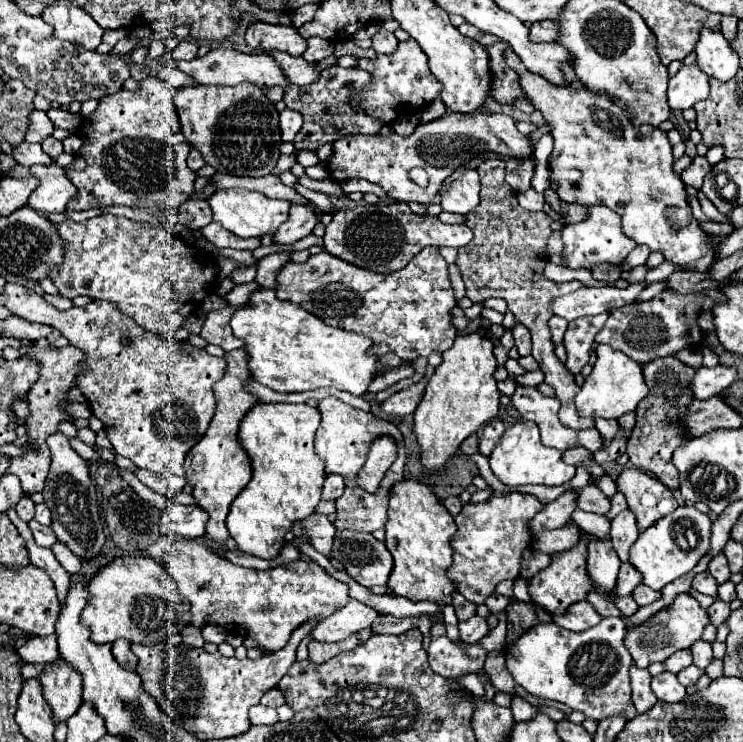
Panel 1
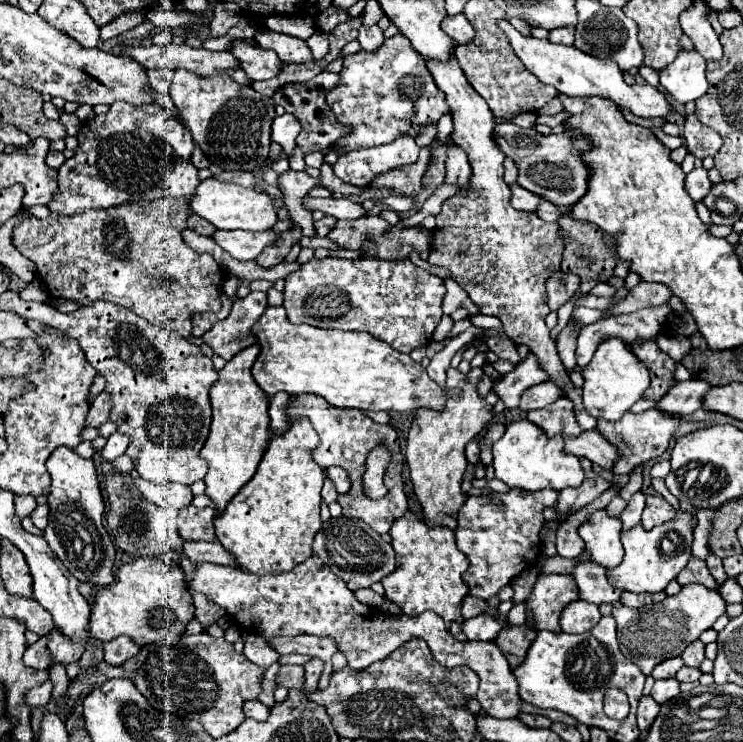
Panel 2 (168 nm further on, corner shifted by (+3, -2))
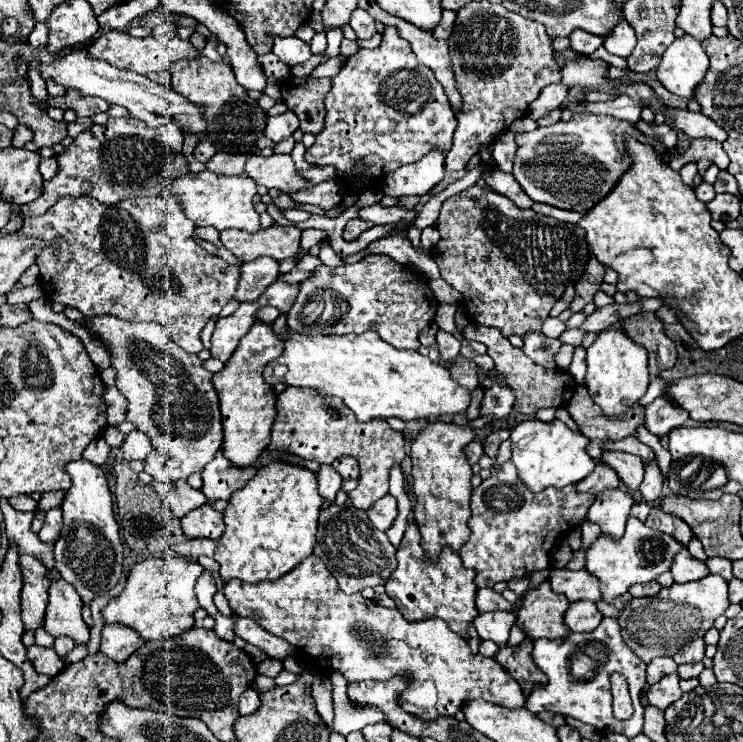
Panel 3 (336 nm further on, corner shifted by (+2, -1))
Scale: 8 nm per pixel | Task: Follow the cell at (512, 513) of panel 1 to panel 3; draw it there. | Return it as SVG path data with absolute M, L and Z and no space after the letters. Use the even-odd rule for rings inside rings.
M512 461L496 465L492 467L492 475L472 491L472 517L468 521L472 535L460 549L460 559L464 567L476 571L474 583L478 587L494 587L498 581L542 571L550 567L552 545L562 533L586 521L592 501L594 495L580 493L574 485L564 489L550 487L548 491L534 493L520 485Z

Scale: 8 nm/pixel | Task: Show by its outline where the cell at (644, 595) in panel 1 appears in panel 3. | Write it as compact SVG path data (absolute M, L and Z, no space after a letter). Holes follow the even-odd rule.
M650 581L650 583L632 585L628 593L630 593L632 597L652 597L652 595L656 595L660 589L662 589L662 587L660 587L660 583L656 583L656 581Z

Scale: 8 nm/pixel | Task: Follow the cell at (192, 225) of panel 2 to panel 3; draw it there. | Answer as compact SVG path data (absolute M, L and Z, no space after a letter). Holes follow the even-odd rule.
M196 227L196 231L194 231L194 239L210 253L210 255L218 255L218 257L222 257L222 259L226 259L226 261L230 261L230 263L238 263L238 265L242 265L232 253L228 253L228 249L220 243L220 237L218 237L218 231L214 229L214 227Z

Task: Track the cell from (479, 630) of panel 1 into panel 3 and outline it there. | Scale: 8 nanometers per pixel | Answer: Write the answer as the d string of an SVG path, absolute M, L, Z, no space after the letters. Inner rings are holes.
M492 611L492 613L480 613L474 619L474 627L482 639L490 639L498 645L506 645L514 621L516 621L516 613Z

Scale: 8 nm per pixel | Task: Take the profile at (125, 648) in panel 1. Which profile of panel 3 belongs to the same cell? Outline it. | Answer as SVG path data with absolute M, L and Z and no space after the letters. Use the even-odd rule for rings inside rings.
M114 623L114 625L104 625L102 627L100 651L114 661L128 659L142 645L144 645L144 639L140 635L136 635L136 631L132 631L126 625Z

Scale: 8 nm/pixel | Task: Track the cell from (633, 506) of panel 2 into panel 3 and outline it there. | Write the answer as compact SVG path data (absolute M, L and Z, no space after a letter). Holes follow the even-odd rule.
M652 459L648 465L646 465L646 475L644 475L644 481L640 485L640 493L646 501L656 501L660 499L662 495L662 483L664 483L664 475L656 463L656 459Z

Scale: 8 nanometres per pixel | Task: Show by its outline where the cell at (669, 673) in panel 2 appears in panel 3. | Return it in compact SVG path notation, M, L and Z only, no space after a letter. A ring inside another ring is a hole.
M656 657L656 659L652 659L652 661L648 663L648 669L646 669L646 681L648 681L650 685L654 685L654 683L658 683L664 675L674 673L676 667L678 667L678 665L674 663L672 657Z

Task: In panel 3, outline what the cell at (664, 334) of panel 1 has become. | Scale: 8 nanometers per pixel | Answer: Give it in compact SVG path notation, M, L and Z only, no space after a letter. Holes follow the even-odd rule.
M568 329L568 331L564 331L558 339L560 339L560 343L566 343L566 345L574 345L574 347L578 347L580 343L582 343L582 339L584 339L584 331L582 329Z

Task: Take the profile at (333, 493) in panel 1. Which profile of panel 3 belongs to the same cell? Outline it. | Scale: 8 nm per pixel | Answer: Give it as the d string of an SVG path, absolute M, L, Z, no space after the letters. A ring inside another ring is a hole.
M340 457L332 463L332 467L342 475L342 479L356 479L360 475L360 469L358 469L358 463L354 457Z

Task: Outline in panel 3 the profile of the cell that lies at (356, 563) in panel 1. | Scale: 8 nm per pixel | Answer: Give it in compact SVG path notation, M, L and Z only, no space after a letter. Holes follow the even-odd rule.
M332 503L320 513L314 555L324 561L344 593L358 593L366 587L384 585L396 569L396 547L388 541L384 531L378 531L370 523L366 511L352 505Z

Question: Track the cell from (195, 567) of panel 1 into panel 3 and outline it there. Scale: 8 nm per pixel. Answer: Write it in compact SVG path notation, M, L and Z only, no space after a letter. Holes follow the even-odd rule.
M310 555L290 573L280 577L278 581L262 581L256 585L244 583L240 579L232 579L224 587L224 595L234 613L242 617L254 619L268 633L282 637L302 655L316 659L316 667L324 674L328 671L338 671L346 677L348 683L360 683L366 679L386 681L396 675L404 675L410 679L408 687L400 693L398 703L410 715L422 721L436 721L438 717L452 717L460 711L460 705L466 699L486 699L496 705L524 705L524 695L520 685L490 657L472 655L466 641L452 633L444 621L432 617L424 621L404 621L398 609L386 609L372 599L364 599L360 593L346 595L340 591L336 579L328 573L326 565L320 557Z

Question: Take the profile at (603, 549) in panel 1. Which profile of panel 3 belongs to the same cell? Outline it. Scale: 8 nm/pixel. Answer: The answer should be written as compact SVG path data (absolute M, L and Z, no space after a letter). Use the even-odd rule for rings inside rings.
M608 489L604 493L598 493L596 501L588 511L588 521L600 525L604 533L620 537L624 533L624 525L632 503L632 495L620 489Z

